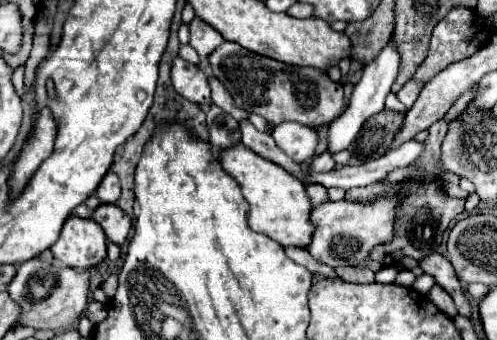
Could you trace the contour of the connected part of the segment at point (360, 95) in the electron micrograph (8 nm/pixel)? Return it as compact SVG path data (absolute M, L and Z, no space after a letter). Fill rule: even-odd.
M390 39L386 43L386 47L372 59L372 63L368 63L364 67L362 77L360 77L360 81L356 83L356 87L352 91L352 99L350 99L348 109L336 121L330 123L330 131L328 131L328 151L330 153L348 149L350 143L354 141L354 137L358 135L362 123L384 109L384 99L390 93L390 87L392 87L392 83L398 75L398 65L400 65L400 55L396 51L396 45L392 45L392 39Z

